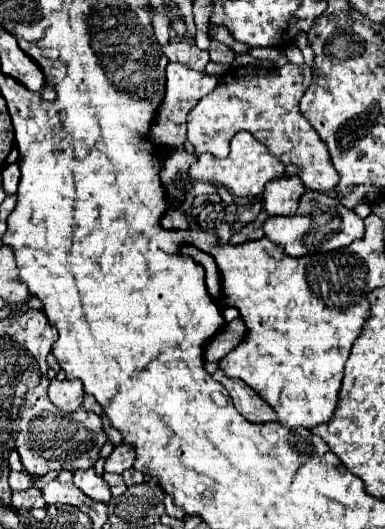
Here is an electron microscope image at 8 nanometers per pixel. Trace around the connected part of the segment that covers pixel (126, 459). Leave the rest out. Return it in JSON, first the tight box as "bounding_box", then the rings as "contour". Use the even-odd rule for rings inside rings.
{"bounding_box":[104,444,134,472],"contour":[[[118,444],[118,446],[114,446],[112,454],[108,456],[108,460],[104,464],[104,470],[106,472],[124,472],[124,470],[132,468],[132,462],[134,462],[132,446]]]}

